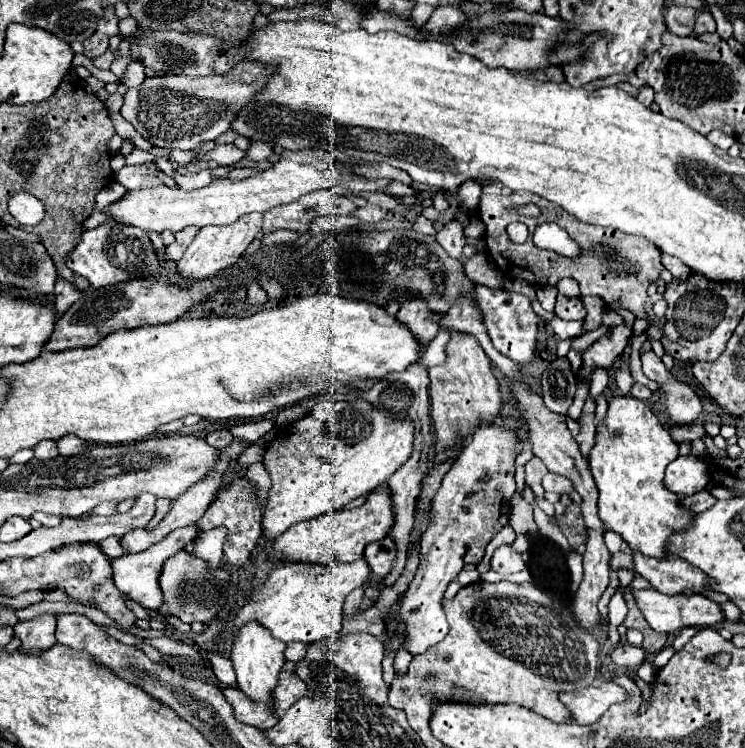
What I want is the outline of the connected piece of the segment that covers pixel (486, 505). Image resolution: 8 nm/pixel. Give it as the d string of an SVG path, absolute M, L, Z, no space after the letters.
M497 420L475 430L431 500L429 524L421 538L419 568L397 614L407 626L405 648L411 654L421 654L447 636L449 626L441 604L443 592L465 564L479 564L483 560L489 540L509 522L511 496L515 494L515 444L519 440L515 428L513 420Z

